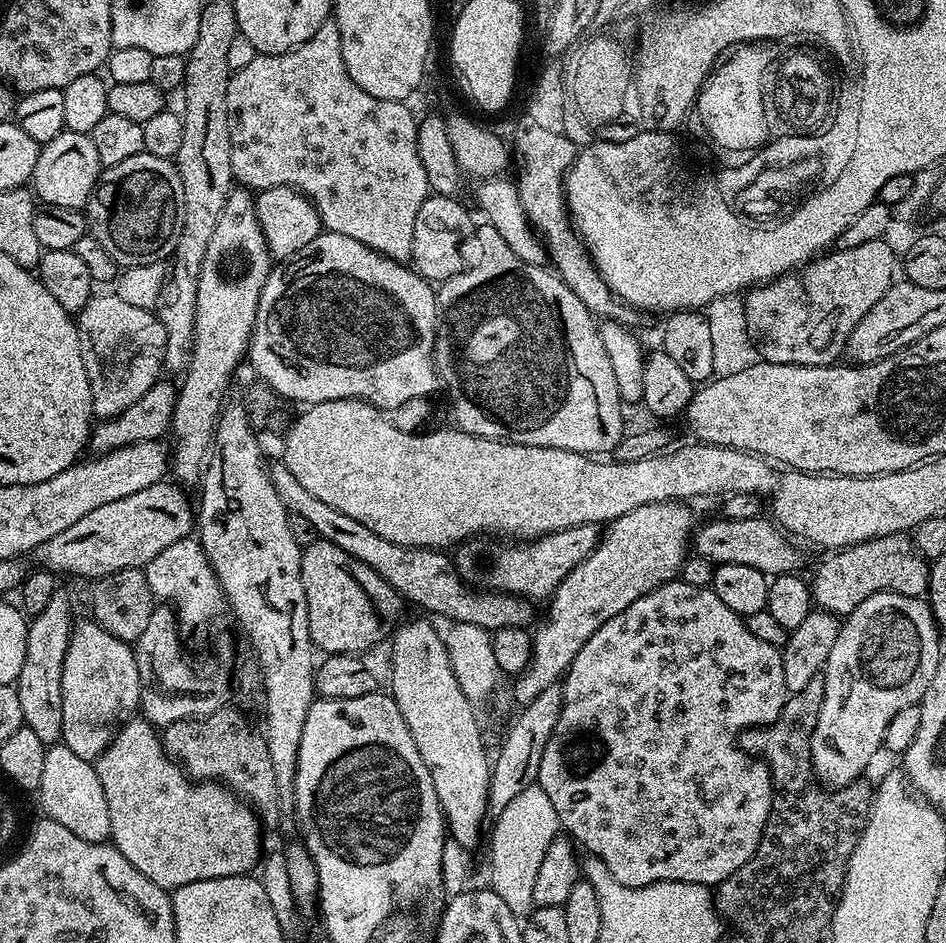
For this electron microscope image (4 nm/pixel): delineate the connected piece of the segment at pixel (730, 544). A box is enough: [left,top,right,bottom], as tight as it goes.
[694,516,800,578]

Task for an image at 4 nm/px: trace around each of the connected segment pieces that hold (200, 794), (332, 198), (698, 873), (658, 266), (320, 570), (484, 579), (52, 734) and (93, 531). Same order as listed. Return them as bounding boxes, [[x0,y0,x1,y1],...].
[[94,718,262,890],[226,18,430,262],[538,578,790,888],[564,132,840,314],[300,539,402,654],[454,524,602,602],[14,590,73,746],[34,482,194,582]]

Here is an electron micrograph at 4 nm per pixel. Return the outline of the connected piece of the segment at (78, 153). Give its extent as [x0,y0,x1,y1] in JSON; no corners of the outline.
[30,130,102,210]

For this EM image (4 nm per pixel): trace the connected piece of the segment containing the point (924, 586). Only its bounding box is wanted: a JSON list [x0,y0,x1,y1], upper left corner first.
[811,533,929,618]

